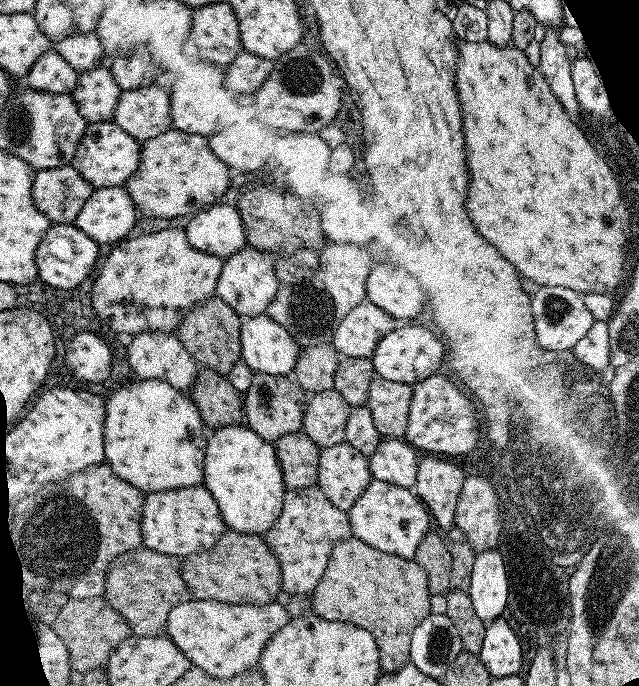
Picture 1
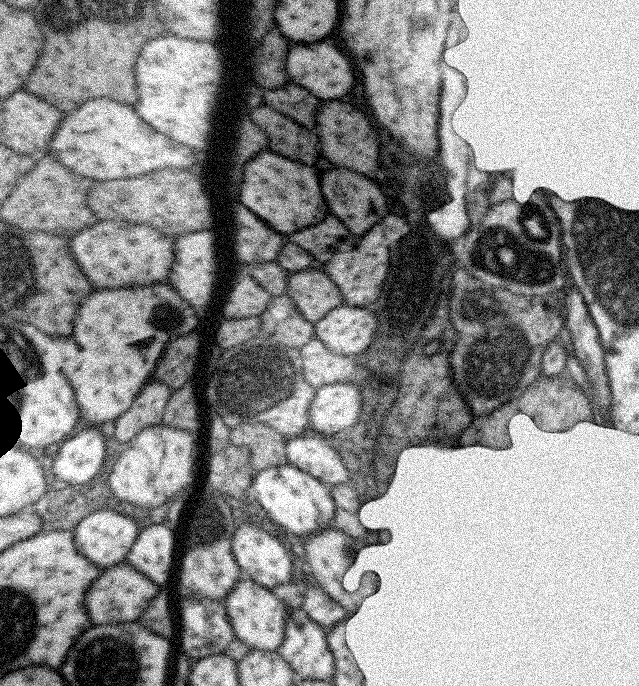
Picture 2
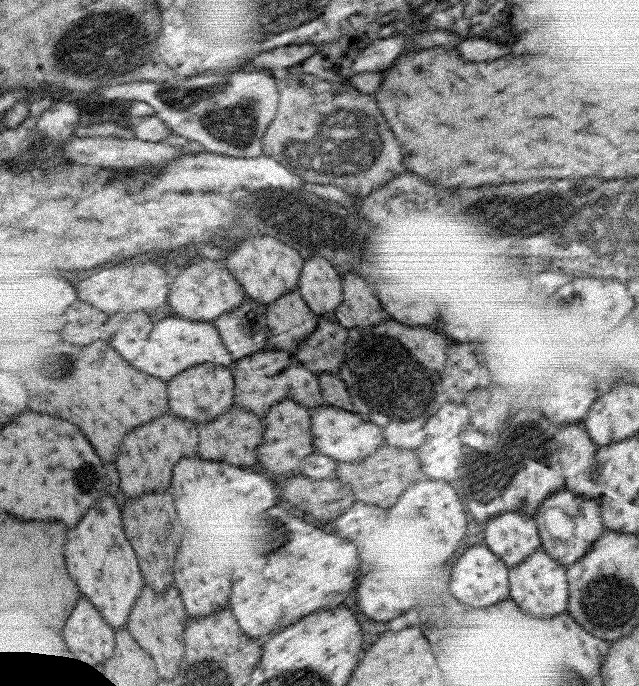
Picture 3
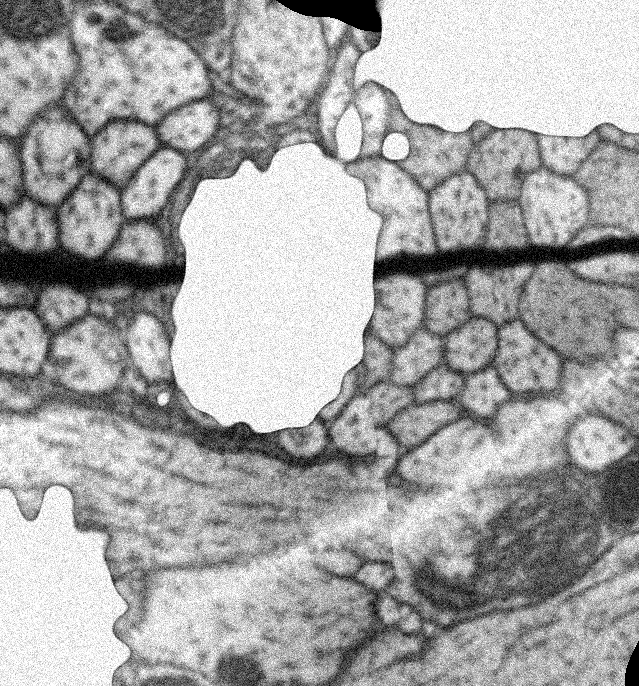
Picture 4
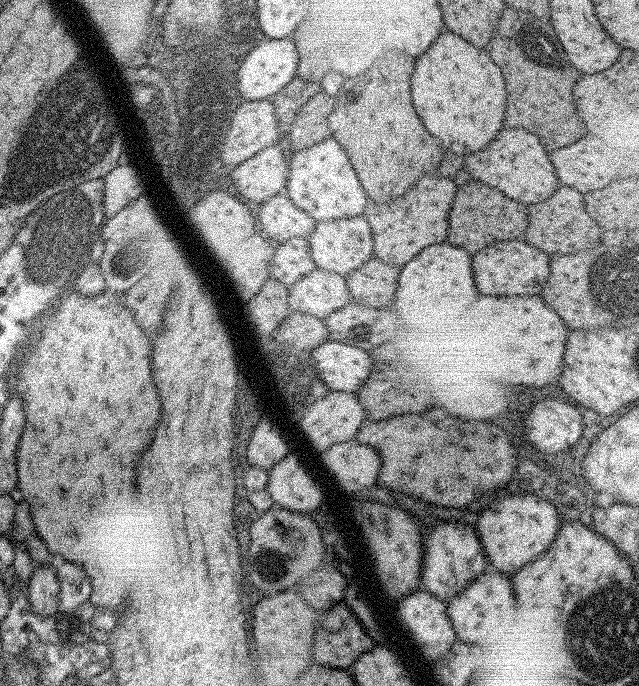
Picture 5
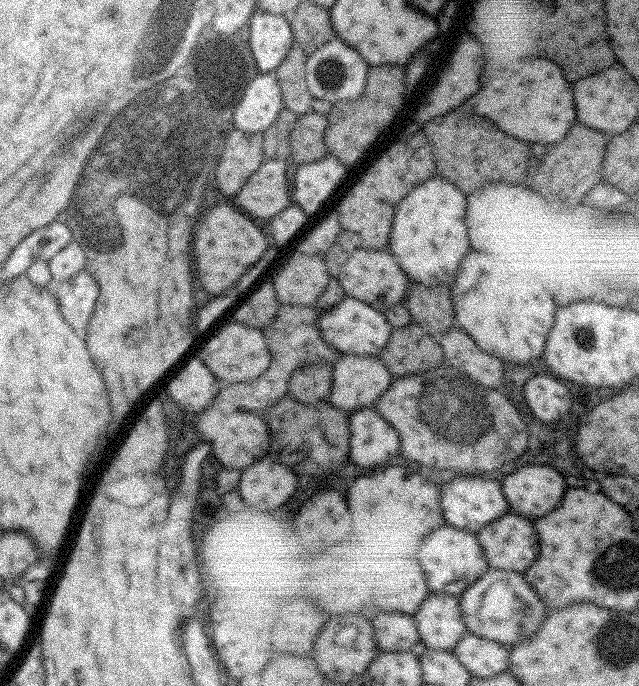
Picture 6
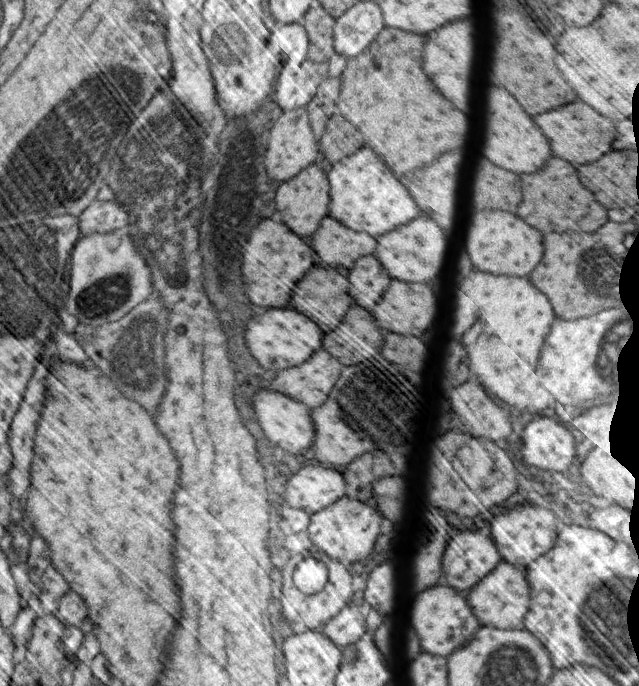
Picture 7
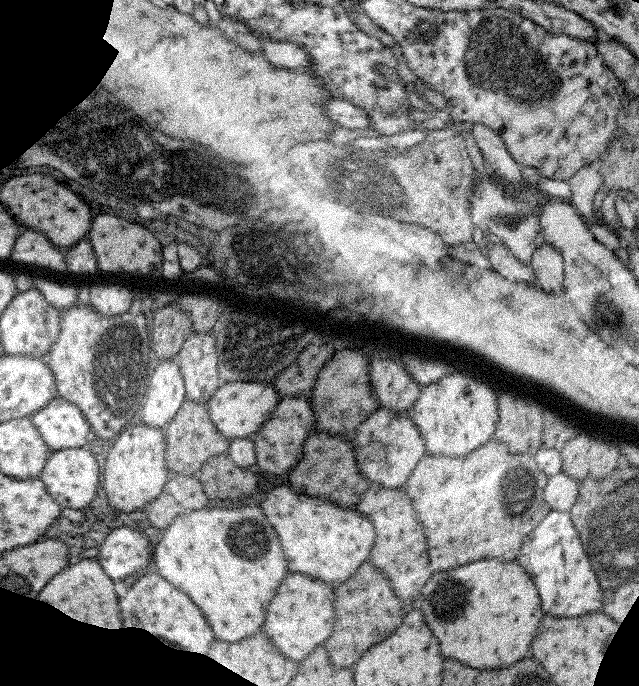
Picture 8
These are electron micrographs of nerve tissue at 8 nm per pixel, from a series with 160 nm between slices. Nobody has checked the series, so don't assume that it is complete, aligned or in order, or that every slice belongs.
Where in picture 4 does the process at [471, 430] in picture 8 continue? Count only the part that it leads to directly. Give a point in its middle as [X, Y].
[524, 363]

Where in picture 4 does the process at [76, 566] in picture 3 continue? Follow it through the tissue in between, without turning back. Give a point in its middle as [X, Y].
[552, 211]

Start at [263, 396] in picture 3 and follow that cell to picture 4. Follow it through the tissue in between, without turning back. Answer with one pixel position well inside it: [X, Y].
[424, 353]

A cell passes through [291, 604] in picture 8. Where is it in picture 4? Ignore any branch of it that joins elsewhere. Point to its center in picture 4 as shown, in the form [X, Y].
[460, 216]

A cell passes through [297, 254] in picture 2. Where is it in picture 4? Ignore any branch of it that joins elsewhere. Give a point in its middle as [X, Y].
[439, 384]

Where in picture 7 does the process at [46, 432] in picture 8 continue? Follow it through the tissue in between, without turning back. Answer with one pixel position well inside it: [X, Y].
[470, 556]

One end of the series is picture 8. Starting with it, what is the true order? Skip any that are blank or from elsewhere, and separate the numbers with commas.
8, 3, 2, 7, 5, 1, 6, 4

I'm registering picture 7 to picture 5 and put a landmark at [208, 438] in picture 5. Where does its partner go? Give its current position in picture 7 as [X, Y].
[230, 475]

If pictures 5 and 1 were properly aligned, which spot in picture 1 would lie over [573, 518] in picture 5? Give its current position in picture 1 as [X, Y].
[19, 287]

